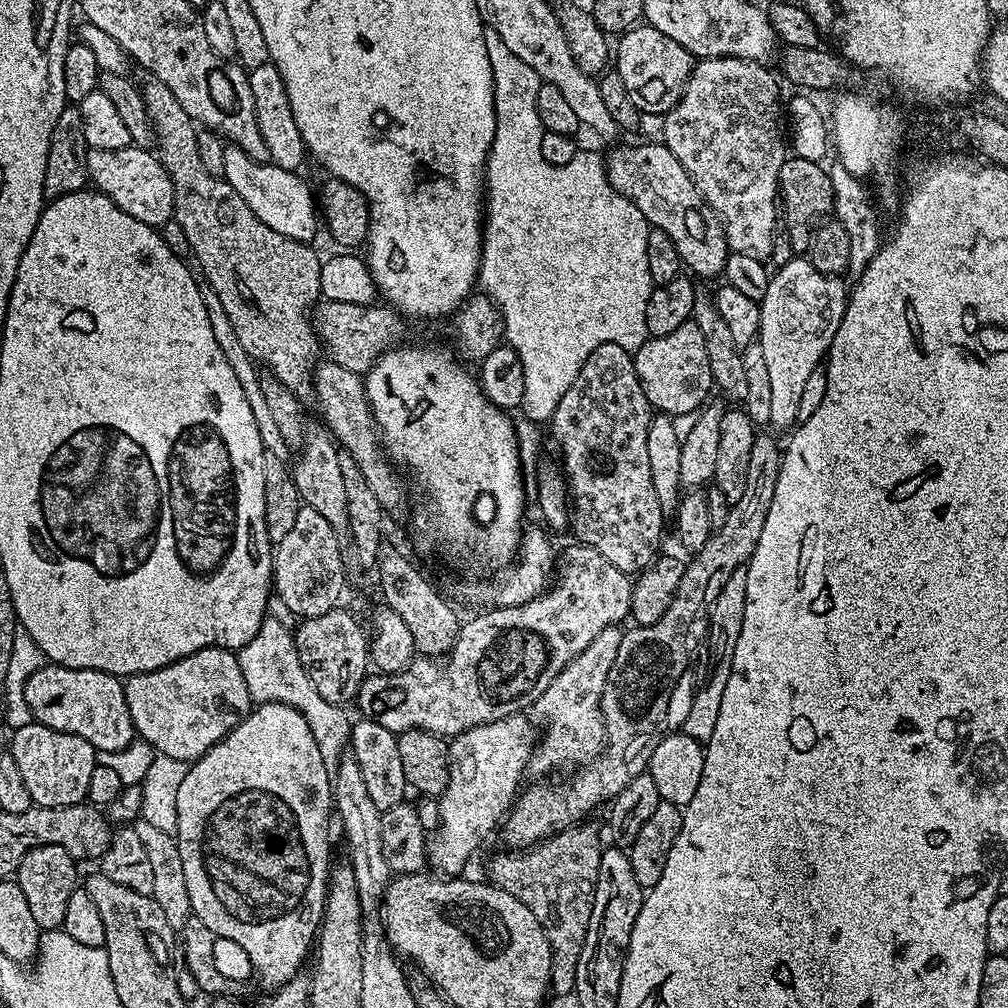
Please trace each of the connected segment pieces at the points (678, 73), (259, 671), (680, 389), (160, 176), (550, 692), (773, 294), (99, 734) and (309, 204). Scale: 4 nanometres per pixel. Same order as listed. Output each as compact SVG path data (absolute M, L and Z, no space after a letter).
M647 22L631 28L619 37L614 48L614 71L622 78L630 102L645 117L663 117L680 101L692 74L694 58L674 38L666 38L662 30L654 30Z
M265 619L258 634L254 634L254 638L250 638L250 642L246 642L246 646L239 649L238 657L242 677L246 680L246 686L249 687L251 699L257 705L285 704L298 710L298 714L302 714L302 718L306 718L306 726L310 726L310 734L314 734L314 742L318 742L318 751L322 754L322 762L326 762L328 769L335 770L340 764L341 756L345 755L346 749L349 747L353 721L348 720L347 714L344 713L345 709L341 705L326 702L326 698L322 698L322 694L318 694L318 690L314 690L314 682L310 682L310 678L298 658L293 629L282 626L282 622L277 620Z
M692 319L682 322L671 334L648 339L634 354L634 370L648 403L665 416L695 413L704 407L709 399L708 391L714 388L710 358L706 358L706 338L702 338L702 330L698 330Z
M129 146L122 150L88 150L88 178L95 191L110 197L114 206L130 218L138 218L138 222L146 222L159 229L165 222L173 219L174 182L170 182L170 174L162 166L159 155L148 153L144 146Z
M619 627L604 628L586 650L574 657L543 694L532 703L533 717L540 716L544 723L544 737L539 737L530 761L531 771L552 772L555 768L579 769L587 766L601 755L606 743L604 739L604 719L600 703L602 690L606 686L606 674L618 658L618 646L622 646L624 632Z
M792 258L780 269L771 273L766 298L758 301L760 305L760 334L758 345L766 358L767 374L770 377L771 411L769 425L772 428L791 429L797 423L798 402L802 399L802 389L806 386L806 378L821 367L827 357L828 347L834 342L834 334L838 334L838 326L844 317L848 305L849 289L844 288L844 280L839 276L827 276L818 270L807 258Z
M48 662L30 674L24 683L24 697L35 723L50 726L50 730L78 734L78 738L86 738L97 752L121 751L138 736L124 697L124 685L121 677L102 670L67 668Z
M233 143L225 145L223 153L225 155L223 179L234 187L246 202L246 206L249 206L266 226L294 241L311 243L314 240L317 230L320 230L318 206L313 189L311 192L307 182L297 171L282 170L271 162L267 164L254 162L244 150Z

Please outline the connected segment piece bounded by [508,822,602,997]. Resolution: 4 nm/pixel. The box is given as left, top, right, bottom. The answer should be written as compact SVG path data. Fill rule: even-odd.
M581 822L565 832L527 849L514 860L508 860L508 892L514 894L538 918L552 945L551 991L571 997L576 990L576 967L586 942L594 890L600 865L600 832L589 822Z

